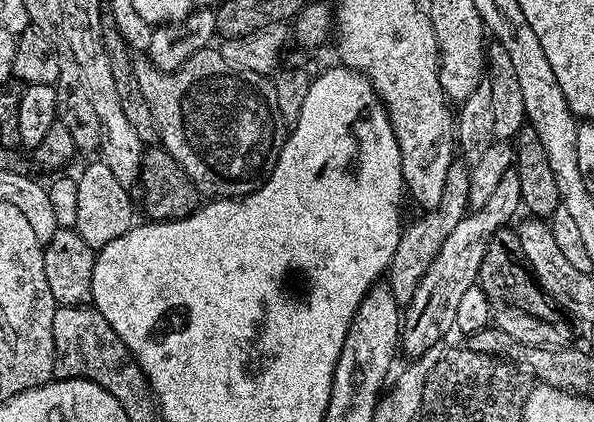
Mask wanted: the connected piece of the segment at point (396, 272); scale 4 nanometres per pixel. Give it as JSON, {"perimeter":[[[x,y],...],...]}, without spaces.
{"perimeter":[[[456,159],[446,174],[446,185],[443,188],[442,199],[433,209],[427,210],[412,226],[405,228],[398,239],[398,247],[394,251],[394,259],[390,263],[386,274],[386,284],[394,295],[397,305],[404,307],[419,281],[426,275],[427,269],[434,263],[435,257],[442,250],[446,237],[450,235],[454,227],[457,227],[462,218],[469,212],[468,203],[468,177],[470,169],[463,160]]]}

